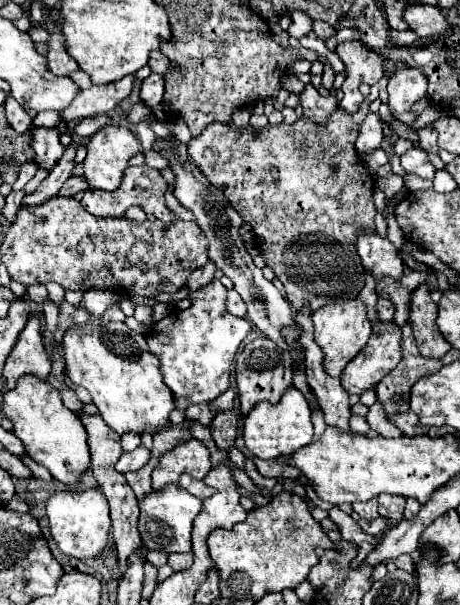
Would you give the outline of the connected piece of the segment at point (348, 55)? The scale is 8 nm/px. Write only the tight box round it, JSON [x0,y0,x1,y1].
[336,41,384,111]

